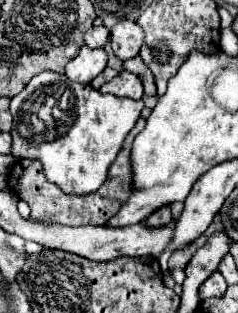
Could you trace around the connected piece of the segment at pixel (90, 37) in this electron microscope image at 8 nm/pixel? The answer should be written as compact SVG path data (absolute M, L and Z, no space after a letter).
M93 25L85 35L85 45L93 49L103 47L107 43L107 37L109 37L109 31L103 25Z

